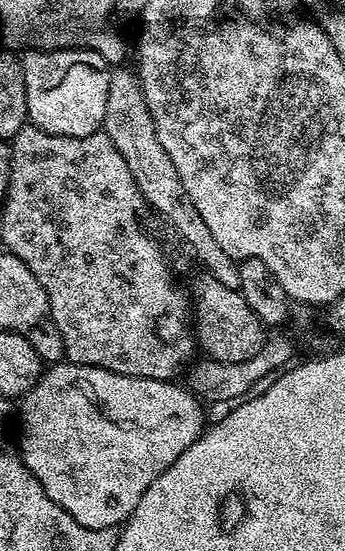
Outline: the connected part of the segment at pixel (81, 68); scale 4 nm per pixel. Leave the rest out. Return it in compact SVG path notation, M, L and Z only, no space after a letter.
M34 51L22 58L28 122L52 135L87 137L102 130L110 64L94 51Z

